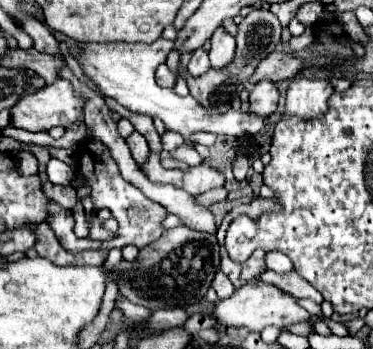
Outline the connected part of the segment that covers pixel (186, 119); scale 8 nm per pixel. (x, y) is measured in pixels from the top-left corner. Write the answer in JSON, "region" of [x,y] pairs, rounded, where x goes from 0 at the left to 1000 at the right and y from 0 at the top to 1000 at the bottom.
{"region":[[[424,109],[408,126],[343,126],[343,120],[290,120],[290,126],[209,126],[214,149],[204,160],[225,218],[257,241],[257,252],[284,275],[306,281],[332,309],[397,327],[408,338],[429,338],[450,372],[483,378],[493,395],[542,372],[563,384],[606,384],[606,390],[654,390],[692,384],[713,361],[713,338],[692,338],[665,315],[606,315],[606,321],[558,321],[536,315],[531,287],[515,275],[483,281],[466,258],[429,252],[413,229],[416,203],[429,183],[445,178],[450,149],[466,138],[466,120]]]}

